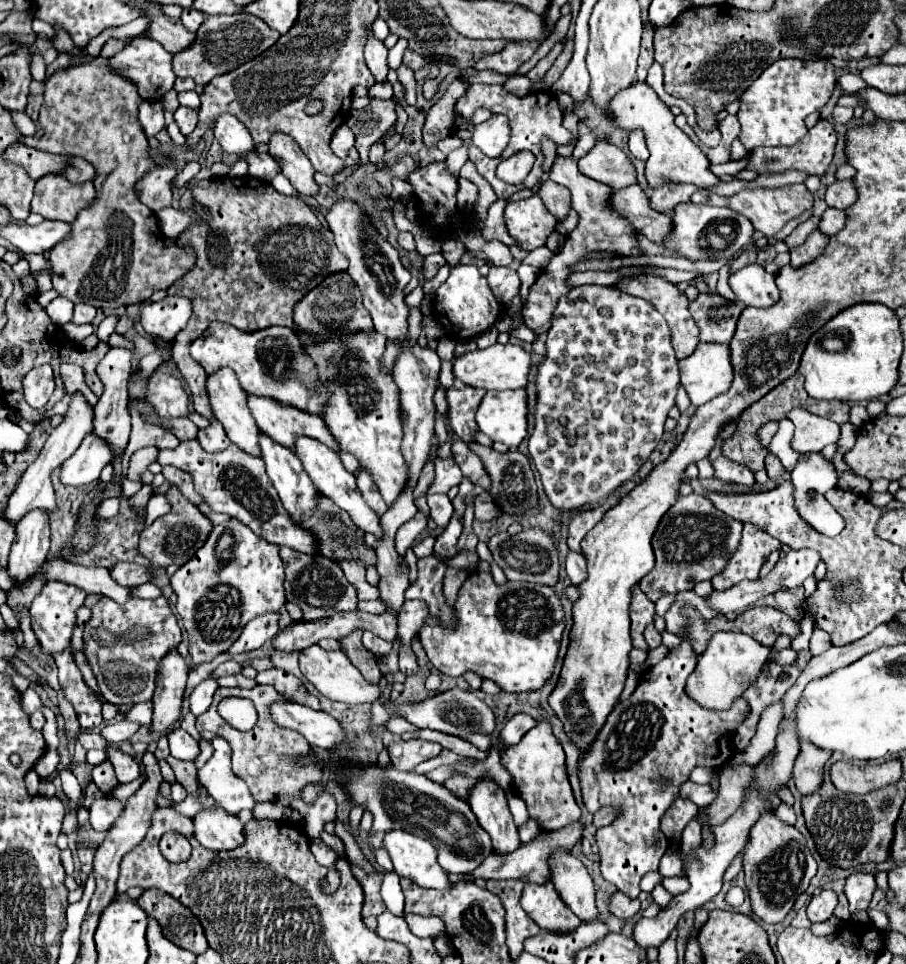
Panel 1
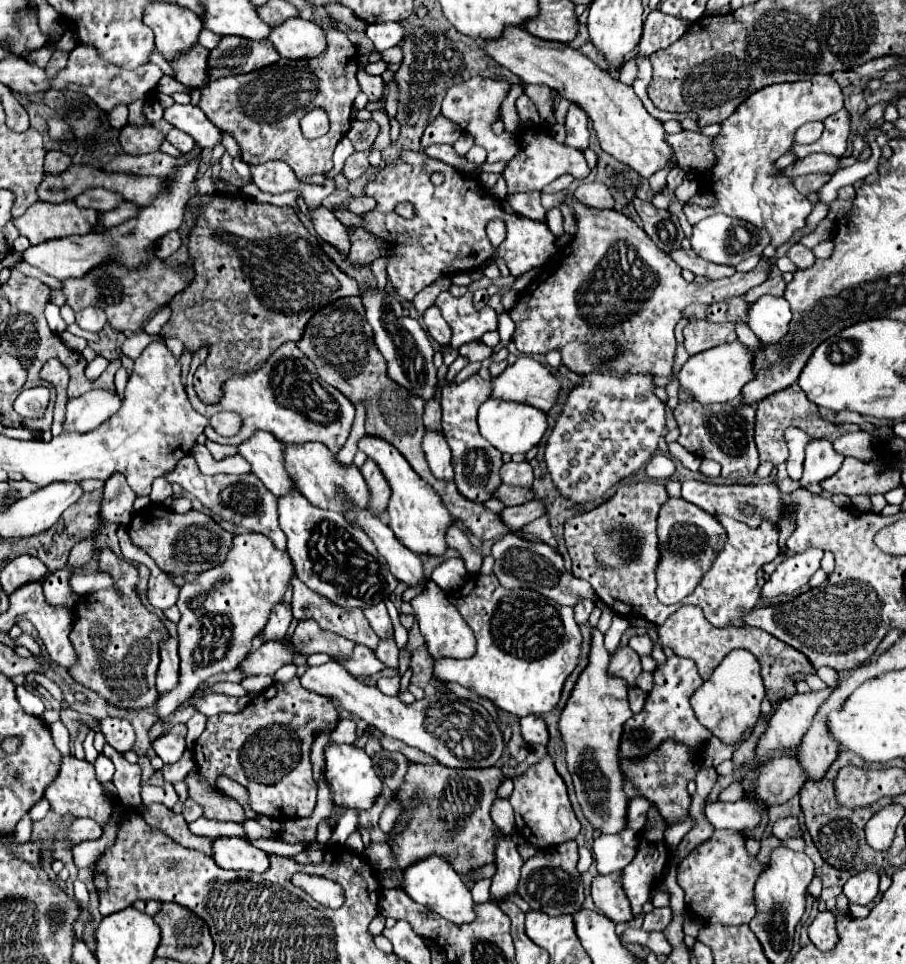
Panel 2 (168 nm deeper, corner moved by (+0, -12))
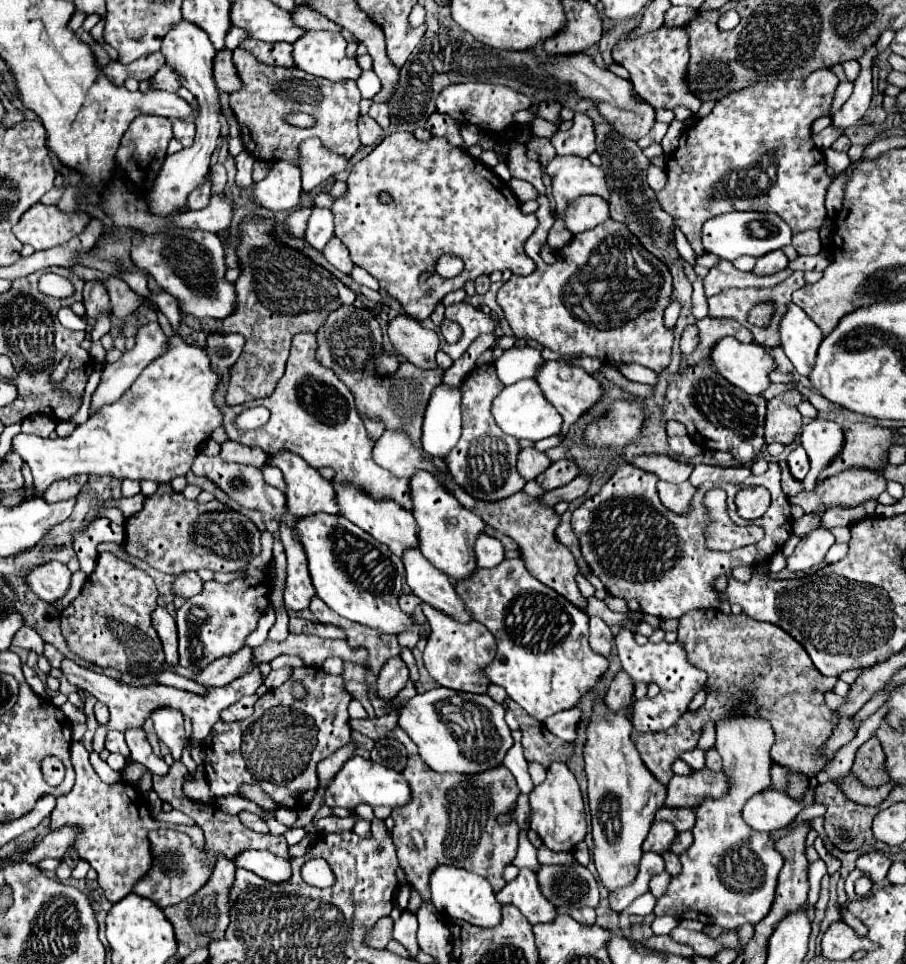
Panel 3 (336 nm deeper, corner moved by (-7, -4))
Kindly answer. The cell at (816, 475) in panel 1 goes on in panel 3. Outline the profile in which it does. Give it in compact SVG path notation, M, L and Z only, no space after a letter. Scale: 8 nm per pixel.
M816 417L802 429L802 447L810 459L810 471L804 479L804 489L816 485L818 475L836 461L844 447L844 431L834 421Z

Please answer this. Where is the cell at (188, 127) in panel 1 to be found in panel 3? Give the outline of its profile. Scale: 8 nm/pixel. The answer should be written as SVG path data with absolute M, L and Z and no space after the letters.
M174 121L174 137L184 145L190 147L196 135L196 125L192 121Z

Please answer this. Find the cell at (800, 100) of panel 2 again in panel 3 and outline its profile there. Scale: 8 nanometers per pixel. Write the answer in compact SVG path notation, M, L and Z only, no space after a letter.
M820 69L806 79L764 81L760 85L748 85L748 89L718 101L710 115L702 117L684 131L676 153L666 165L668 185L658 191L656 197L662 209L666 209L672 217L678 217L678 227L686 235L696 255L706 253L700 243L700 229L704 221L726 211L776 213L790 225L792 233L822 227L826 219L824 197L832 177L826 173L822 151L812 145L810 125L818 117L830 115L838 83L840 81L832 69Z

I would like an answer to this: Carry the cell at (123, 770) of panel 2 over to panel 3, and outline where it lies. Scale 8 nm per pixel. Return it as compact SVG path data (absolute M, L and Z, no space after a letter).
M108 731L108 735L106 735L106 749L122 753L124 757L130 757L130 749L128 749L128 745L124 741L124 735L120 731Z

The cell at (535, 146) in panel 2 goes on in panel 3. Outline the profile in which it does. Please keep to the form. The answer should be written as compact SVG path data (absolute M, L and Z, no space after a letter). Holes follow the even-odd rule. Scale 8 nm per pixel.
M556 155L544 171L552 176L552 194L556 202L556 209L565 209L580 195L592 193L608 199L606 179L600 167L592 165L584 157L576 155ZM568 171L568 179L566 179Z

